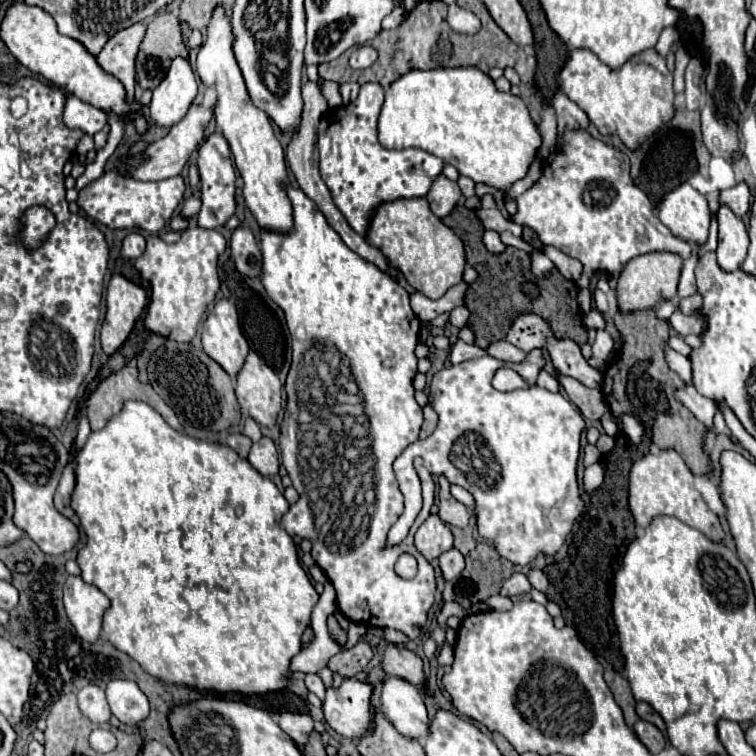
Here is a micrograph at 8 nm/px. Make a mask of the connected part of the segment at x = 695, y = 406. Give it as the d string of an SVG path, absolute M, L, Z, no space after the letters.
M684 385L680 391L676 391L676 397L694 413L694 417L696 417L700 423L704 423L710 431L714 429L712 417L714 417L714 413L716 413L716 405L714 405L710 399L702 397L692 385Z

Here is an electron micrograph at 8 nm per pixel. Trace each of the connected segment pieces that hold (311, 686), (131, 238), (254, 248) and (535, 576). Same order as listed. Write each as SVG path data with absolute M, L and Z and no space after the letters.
M307 674L305 677L305 685L310 692L313 692L321 699L325 698L326 689L324 687L323 681L317 674Z
M130 233L122 243L122 257L134 261L144 253L144 237L138 233Z
M238 227L232 233L230 249L232 249L232 243L234 243L232 257L234 257L234 263L236 263L236 269L240 271L240 275L246 279L260 277L262 275L262 251L260 251L252 231L246 227Z
M532 569L530 575L528 575L528 579L530 579L530 585L532 585L534 589L546 593L546 589L548 589L548 579L546 579L546 575L544 575L540 569Z

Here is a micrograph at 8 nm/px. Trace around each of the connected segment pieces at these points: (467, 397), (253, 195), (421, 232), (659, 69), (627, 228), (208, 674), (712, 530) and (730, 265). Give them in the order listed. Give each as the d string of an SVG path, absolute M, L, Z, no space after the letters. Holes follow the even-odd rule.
M540 349L528 353L524 363L506 363L484 355L478 359L468 359L458 365L450 365L438 371L430 383L430 405L438 413L438 425L434 433L420 441L418 455L430 473L444 473L450 483L468 489L476 503L476 525L480 537L494 543L500 557L512 561L514 565L530 565L538 555L556 555L572 531L576 517L584 511L584 501L580 499L576 465L580 451L580 433L584 429L584 419L580 411L560 393L550 393L536 385L536 375L544 367L544 357ZM500 367L514 369L528 383L526 389L516 389L512 393L502 393L492 387L492 377ZM522 487L522 541L538 535L538 553L502 553L502 511L508 511L512 489Z
M218 7L212 13L208 41L202 45L196 71L204 85L214 85L218 91L218 101L214 107L214 117L218 131L226 137L234 163L244 179L244 201L258 221L260 229L278 229L278 233L290 233L294 229L294 215L290 209L290 199L286 197L288 171L284 161L284 149L278 143L268 115L258 109L246 91L242 71L232 53L232 27L226 11Z
M424 197L382 203L370 221L366 241L372 247L378 247L406 281L428 299L440 299L452 285L462 281L466 265L464 243L430 211Z
M574 49L560 73L560 83L602 135L616 134L628 149L638 149L650 133L656 133L674 117L672 73L654 49L632 57L620 71L604 65L592 51Z
M566 131L564 149L552 153L546 163L542 163L542 169L544 171L540 181L516 199L518 213L512 215L512 221L518 225L528 225L536 231L542 243L554 245L568 257L578 259L582 263L582 277L578 281L578 287L588 287L596 271L616 277L632 257L650 251L668 251L680 255L682 259L690 257L690 245L682 239L676 239L670 229L666 229L666 225L658 221L658 217L652 213L652 205L646 193L632 183L628 173L628 155L620 149L606 145L600 139L594 139L586 131Z
M128 401L124 409L114 415L102 431L92 431L88 435L86 445L78 455L72 509L80 517L80 523L88 537L86 547L78 551L76 561L82 569L82 579L88 585L98 587L110 599L110 609L106 611L102 623L102 637L110 641L118 651L138 661L140 667L152 677L178 687L242 695L264 695L288 687L290 661L302 649L302 633L306 631L306 625L310 625L310 615L319 594L298 561L298 551L292 537L284 529L280 529L280 519L288 511L288 501L268 477L252 469L252 465L240 459L230 447L182 435L174 431L148 403Z
M672 449L660 451L658 455L648 453L632 465L632 471L630 471L630 511L632 511L638 527L650 525L650 521L654 517L672 515L672 517L678 517L680 521L684 521L686 525L698 529L706 537L710 537L710 541L722 543L722 539L724 539L720 519L708 509L702 495L694 487L694 475L686 467L682 457Z
M720 205L718 209L718 265L724 271L740 269L742 261L748 253L748 231L738 215L732 213L732 209L726 209L726 205Z

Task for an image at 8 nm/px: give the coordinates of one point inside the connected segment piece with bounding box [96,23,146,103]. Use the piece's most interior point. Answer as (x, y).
(118, 58)

